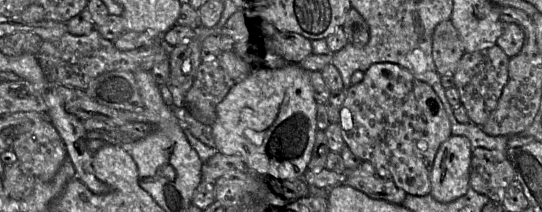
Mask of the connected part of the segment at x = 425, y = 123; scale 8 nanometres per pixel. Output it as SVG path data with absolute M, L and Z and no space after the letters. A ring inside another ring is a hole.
M396 63L372 64L364 72L363 79L347 89L339 126L345 144L354 155L370 162L381 177L392 180L410 195L425 196L431 193L431 170L436 154L452 133L443 103L429 84L416 79Z

